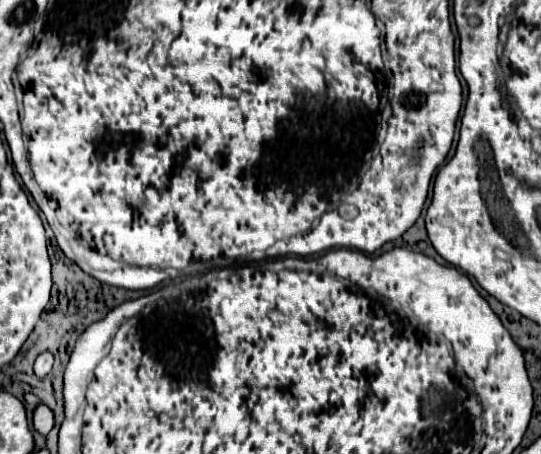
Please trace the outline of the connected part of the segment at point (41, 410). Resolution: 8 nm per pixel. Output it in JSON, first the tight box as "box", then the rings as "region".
{"box":[32,405,54,435],"region":[[[38,405],[34,411],[34,417],[32,417],[32,425],[34,425],[34,431],[38,431],[40,435],[48,435],[50,429],[54,427],[52,411],[46,405]]]}

